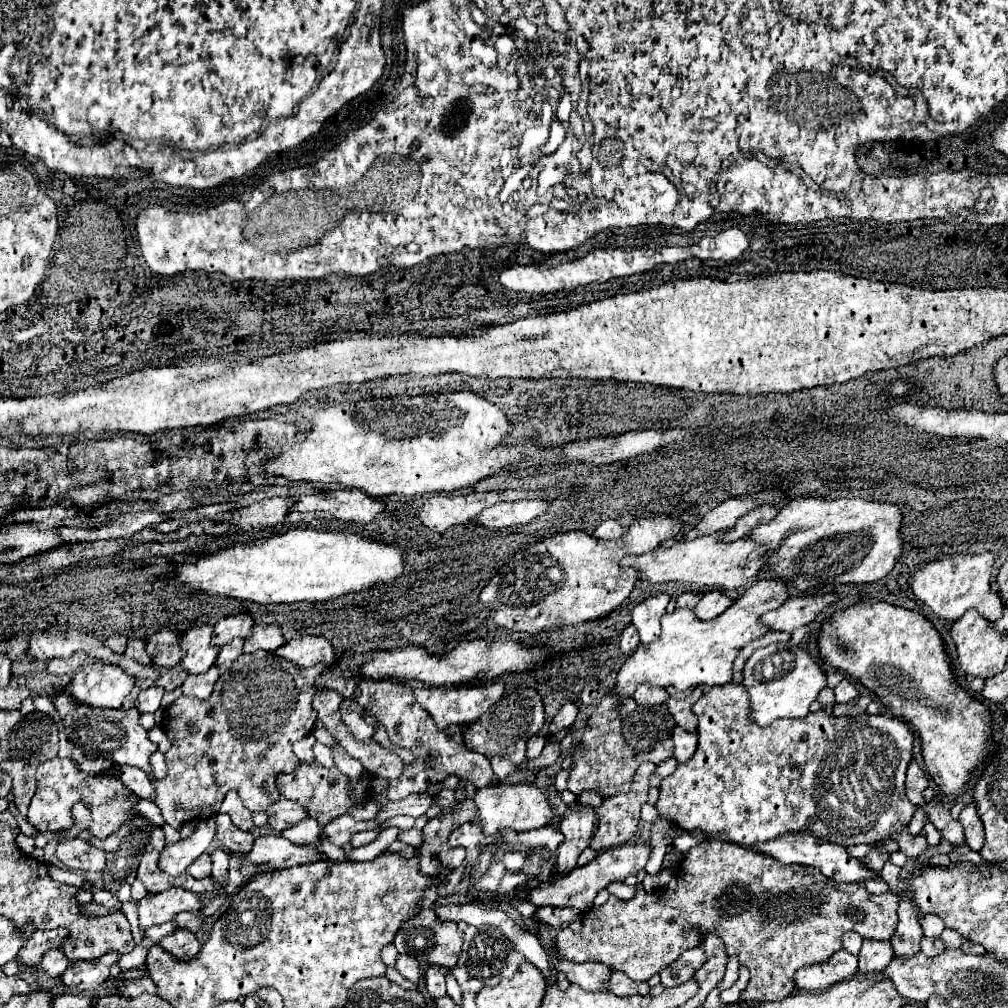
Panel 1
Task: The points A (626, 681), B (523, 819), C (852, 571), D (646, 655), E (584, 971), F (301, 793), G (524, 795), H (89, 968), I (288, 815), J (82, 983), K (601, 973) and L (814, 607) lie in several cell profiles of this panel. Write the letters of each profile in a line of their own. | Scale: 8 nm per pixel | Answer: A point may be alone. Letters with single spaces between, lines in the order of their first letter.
A D
B G
C
E K
F
H J
I
L

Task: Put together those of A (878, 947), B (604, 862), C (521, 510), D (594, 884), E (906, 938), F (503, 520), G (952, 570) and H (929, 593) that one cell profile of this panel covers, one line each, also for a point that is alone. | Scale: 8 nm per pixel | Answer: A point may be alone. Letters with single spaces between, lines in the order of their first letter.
A
B D
C F
E
G H

